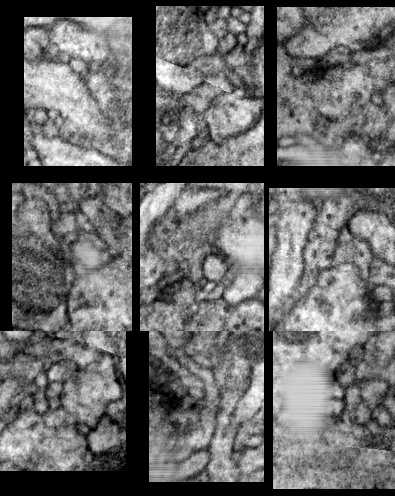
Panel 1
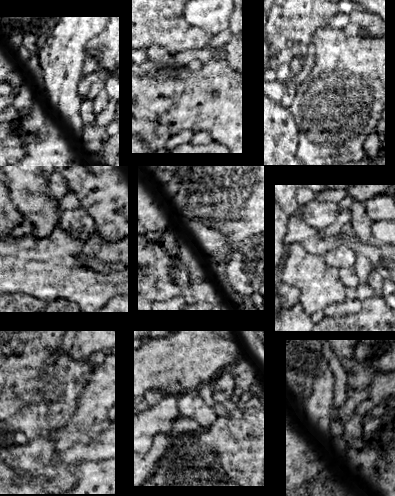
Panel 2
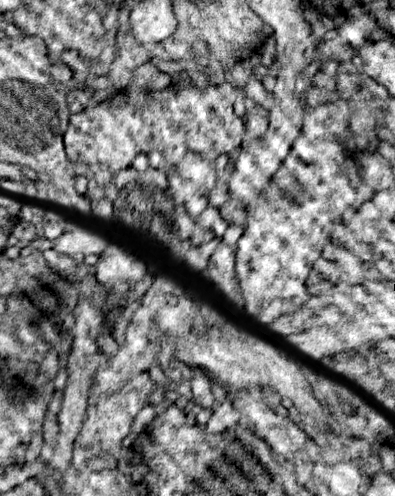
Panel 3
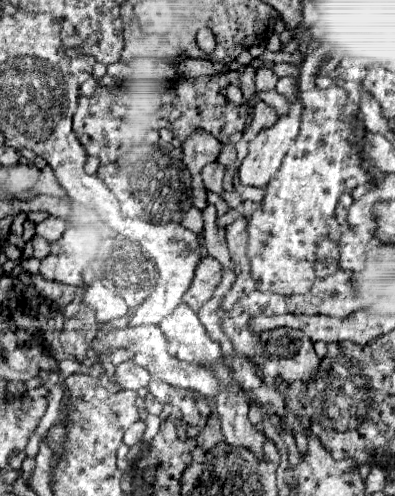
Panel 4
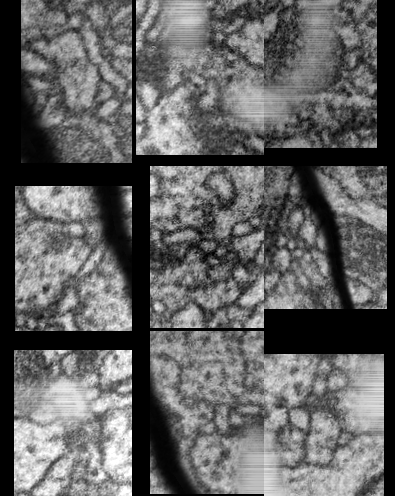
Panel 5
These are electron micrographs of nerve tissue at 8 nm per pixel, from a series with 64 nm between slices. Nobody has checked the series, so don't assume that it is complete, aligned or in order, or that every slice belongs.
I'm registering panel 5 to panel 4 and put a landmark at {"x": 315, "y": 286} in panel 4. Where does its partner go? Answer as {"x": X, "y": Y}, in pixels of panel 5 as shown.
{"x": 287, "y": 481}

